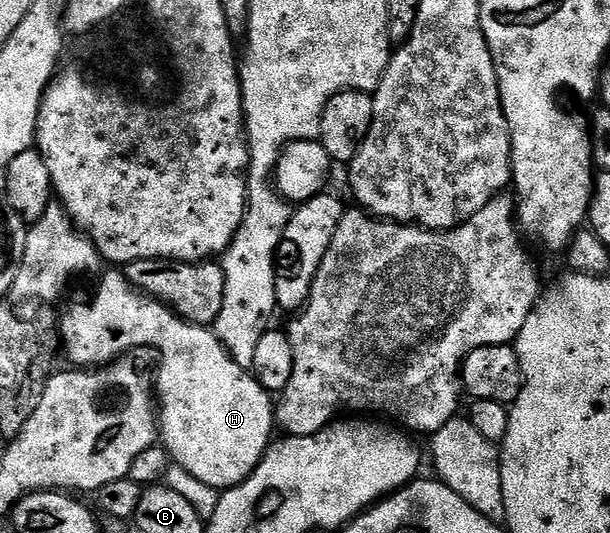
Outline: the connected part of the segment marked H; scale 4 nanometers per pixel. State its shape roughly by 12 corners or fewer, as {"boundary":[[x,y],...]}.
{"boundary":[[117,268],[61,318],[77,368],[161,353],[159,438],[224,492],[271,445],[275,402],[208,326]]}

